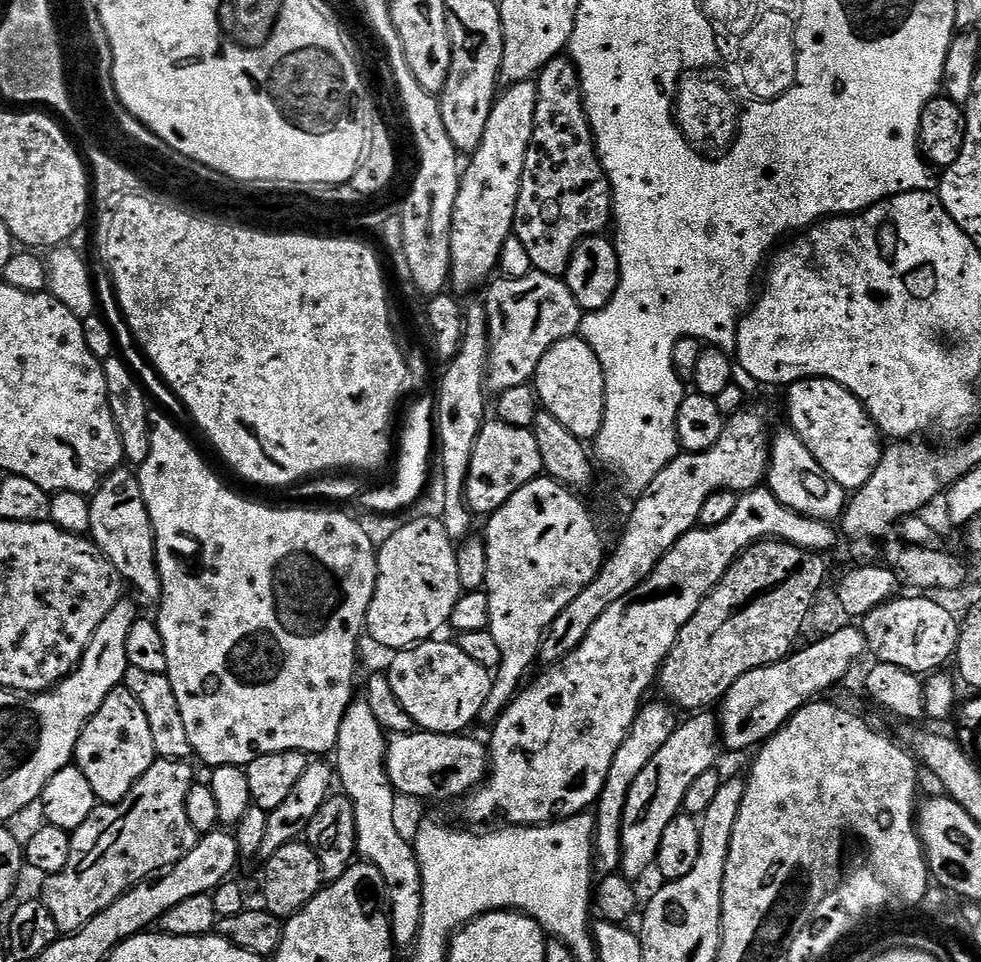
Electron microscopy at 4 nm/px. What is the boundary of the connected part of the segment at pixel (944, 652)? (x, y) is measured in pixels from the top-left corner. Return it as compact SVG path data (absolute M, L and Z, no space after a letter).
M920 594L916 596L898 596L875 607L861 619L860 629L865 647L869 653L874 652L877 663L902 666L911 673L926 676L943 669L953 659L960 641L960 622L944 605Z

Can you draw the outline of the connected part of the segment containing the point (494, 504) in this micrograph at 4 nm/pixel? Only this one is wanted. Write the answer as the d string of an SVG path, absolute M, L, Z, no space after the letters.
M495 418L489 419L478 434L478 442L474 446L474 458L470 458L470 470L468 471L467 497L473 513L482 514L487 518L493 512L499 510L503 504L522 486L526 486L537 476L544 472L542 462L542 450L538 450L538 438L534 438L531 428L515 428L506 426L506 422Z

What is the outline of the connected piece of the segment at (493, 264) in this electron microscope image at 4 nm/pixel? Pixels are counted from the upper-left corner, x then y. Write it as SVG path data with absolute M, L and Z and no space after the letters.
M532 80L507 85L490 110L490 122L486 122L486 134L478 150L471 153L472 161L463 169L452 222L450 284L457 288L457 293L483 289L489 283L491 272L497 271L502 246L513 235L512 223L528 144L532 141L537 102L538 90Z

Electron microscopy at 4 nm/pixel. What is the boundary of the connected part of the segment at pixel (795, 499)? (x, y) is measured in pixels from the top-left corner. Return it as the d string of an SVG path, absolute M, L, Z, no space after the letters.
M784 426L780 433L773 435L768 449L768 475L766 487L778 498L782 506L800 512L815 520L836 522L843 517L846 507L846 490L818 466L818 458L806 450L806 442L798 438L791 427Z

